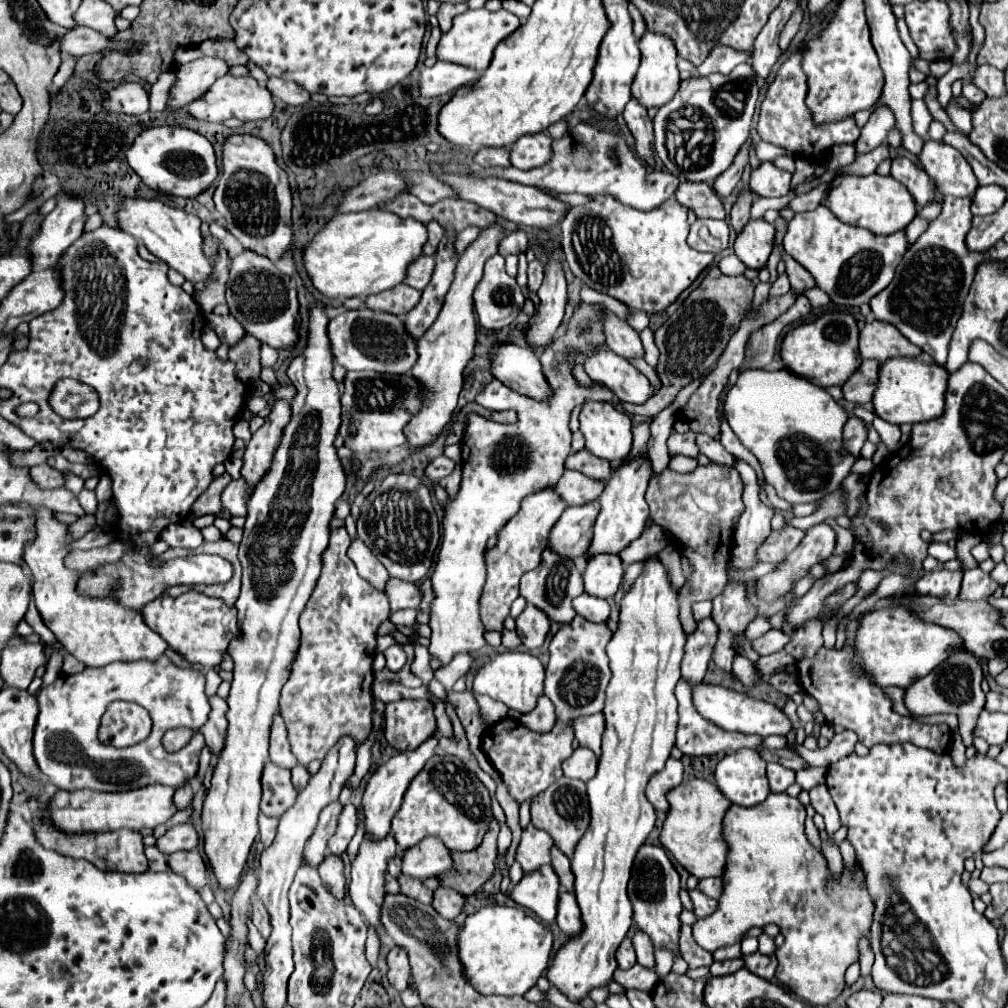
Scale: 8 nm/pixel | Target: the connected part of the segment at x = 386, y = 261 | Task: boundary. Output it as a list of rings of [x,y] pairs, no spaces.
[[[364,210],[332,216],[322,230],[302,248],[304,268],[312,286],[326,298],[368,298],[390,290],[406,276],[406,268],[422,254],[426,226],[414,218],[400,218],[392,212]]]

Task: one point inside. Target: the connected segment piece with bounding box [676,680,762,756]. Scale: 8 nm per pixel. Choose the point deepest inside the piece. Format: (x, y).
(696, 737)

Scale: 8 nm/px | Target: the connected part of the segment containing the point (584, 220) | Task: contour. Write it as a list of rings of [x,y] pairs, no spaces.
[[[592,196],[590,202],[582,206],[572,206],[560,228],[562,228],[562,250],[570,270],[582,280],[582,284],[604,292],[634,310],[642,310],[646,314],[656,314],[666,310],[696,278],[698,274],[714,260],[712,254],[692,250],[686,244],[688,208],[684,208],[676,198],[668,198],[660,208],[652,208],[648,212],[636,210],[632,206],[620,204],[614,196]]]

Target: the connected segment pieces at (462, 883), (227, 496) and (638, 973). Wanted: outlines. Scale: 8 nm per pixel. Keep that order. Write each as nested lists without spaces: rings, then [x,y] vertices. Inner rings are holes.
[[[492,820],[484,842],[476,850],[452,852],[454,868],[450,872],[438,876],[442,886],[448,886],[448,888],[460,892],[462,896],[470,896],[484,882],[488,882],[494,874],[494,860],[498,856],[496,834],[498,834],[498,822]]]
[[[240,478],[240,480],[232,480],[224,492],[222,492],[222,506],[226,512],[230,512],[230,516],[246,516],[248,508],[248,484]]]
[[[634,964],[630,970],[618,968],[614,980],[624,988],[638,988],[642,992],[652,992],[652,988],[656,986],[656,974],[640,964]]]

